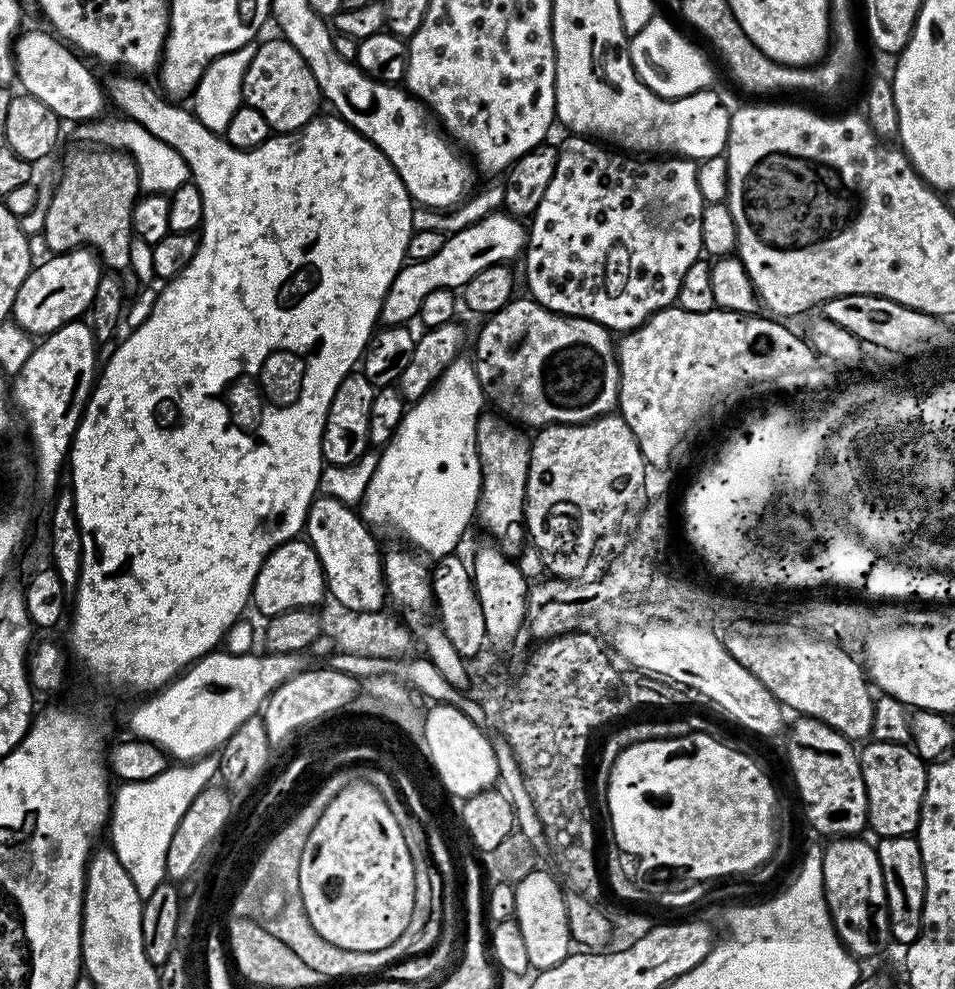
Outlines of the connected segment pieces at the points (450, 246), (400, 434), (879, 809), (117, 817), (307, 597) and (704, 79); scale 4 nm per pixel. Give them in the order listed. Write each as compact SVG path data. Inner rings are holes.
M505 212L490 214L476 224L472 224L452 236L450 234L445 239L442 249L438 250L434 257L405 263L399 274L394 278L394 282L390 282L390 290L386 290L386 298L382 302L379 323L384 326L407 325L412 322L408 320L415 321L419 317L422 298L426 298L426 294L430 294L430 290L438 290L439 288L463 289L470 278L474 278L475 274L486 269L487 266L509 263L517 255L518 258L527 243L527 229L525 225L522 226L521 224L523 223L517 217L509 216Z
M458 358L454 361L438 377L432 389L403 413L391 439L383 445L379 453L380 461L363 497L362 516L369 525L392 523L409 540L407 543L425 557L441 558L453 555L468 523L473 523L480 502L480 459L476 453L476 423L480 413L485 411L486 397L478 382L475 363L471 359L464 359Z
M872 740L859 749L858 757L861 764L862 779L866 788L866 802L868 803L867 827L876 831L877 837L911 836L920 827L920 811L924 795L928 789L929 765L919 756L915 747L908 744L895 744Z
M215 755L202 756L199 760L180 762L148 781L121 783L112 797L110 846L118 854L126 874L134 882L138 894L148 897L167 877L166 852L170 840L190 809L198 794L217 779L220 761Z
M307 539L287 540L266 558L258 570L252 587L251 603L264 618L277 616L279 612L289 612L292 608L312 608L319 605L326 596L323 568L318 554Z
M660 14L653 15L652 20L646 22L646 26L642 26L642 30L638 30L638 34L630 37L628 53L632 59L634 70L640 76L640 81L650 90L654 90L654 94L664 96L667 100L682 98L683 96L689 96L695 92L703 92L713 87L712 70L703 54L666 17L660 16Z

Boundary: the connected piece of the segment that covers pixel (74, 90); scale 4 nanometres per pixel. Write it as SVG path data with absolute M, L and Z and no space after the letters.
M51 31L24 32L15 37L16 56L14 55L14 76L27 95L46 102L50 110L60 117L61 121L92 122L103 117L106 92L96 81L96 76L83 64L85 61L59 36Z

